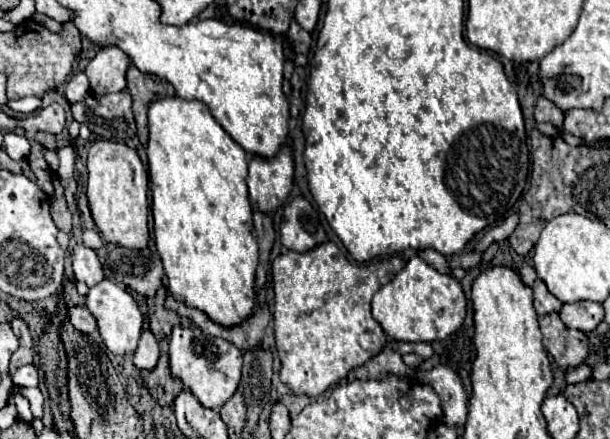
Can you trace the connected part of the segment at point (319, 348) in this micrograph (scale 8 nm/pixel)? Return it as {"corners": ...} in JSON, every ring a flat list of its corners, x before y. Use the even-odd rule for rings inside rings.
{"corners":[[327,241,309,253,287,251,273,261,273,321,275,321,275,349,281,359,281,381,295,393,307,397,323,395,331,385,337,385,351,369,369,361,375,353,385,347,385,333,381,325,371,317,371,297,381,289,381,281,377,277,377,267,373,263,355,263,349,261,341,249],[361,333,375,333,377,343,375,349,363,349,359,343]]}

